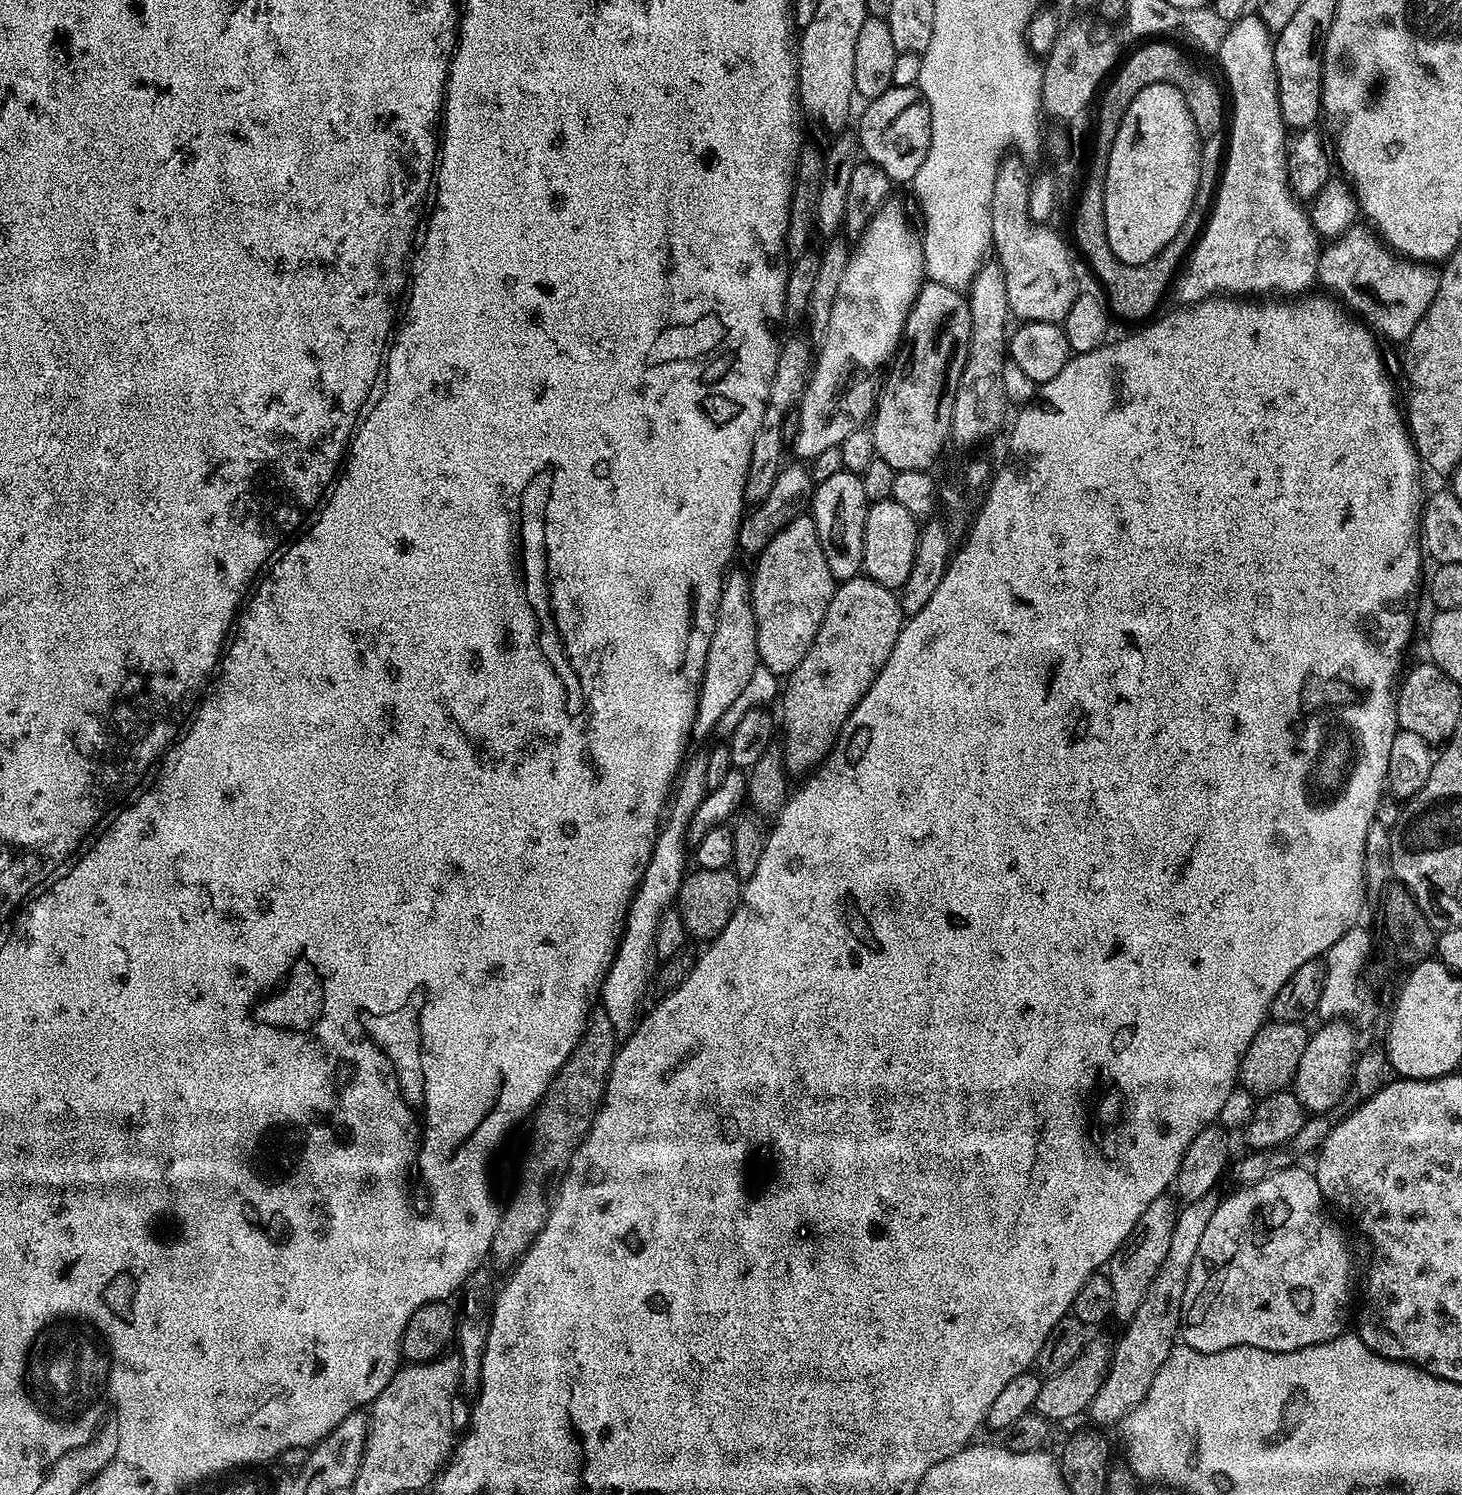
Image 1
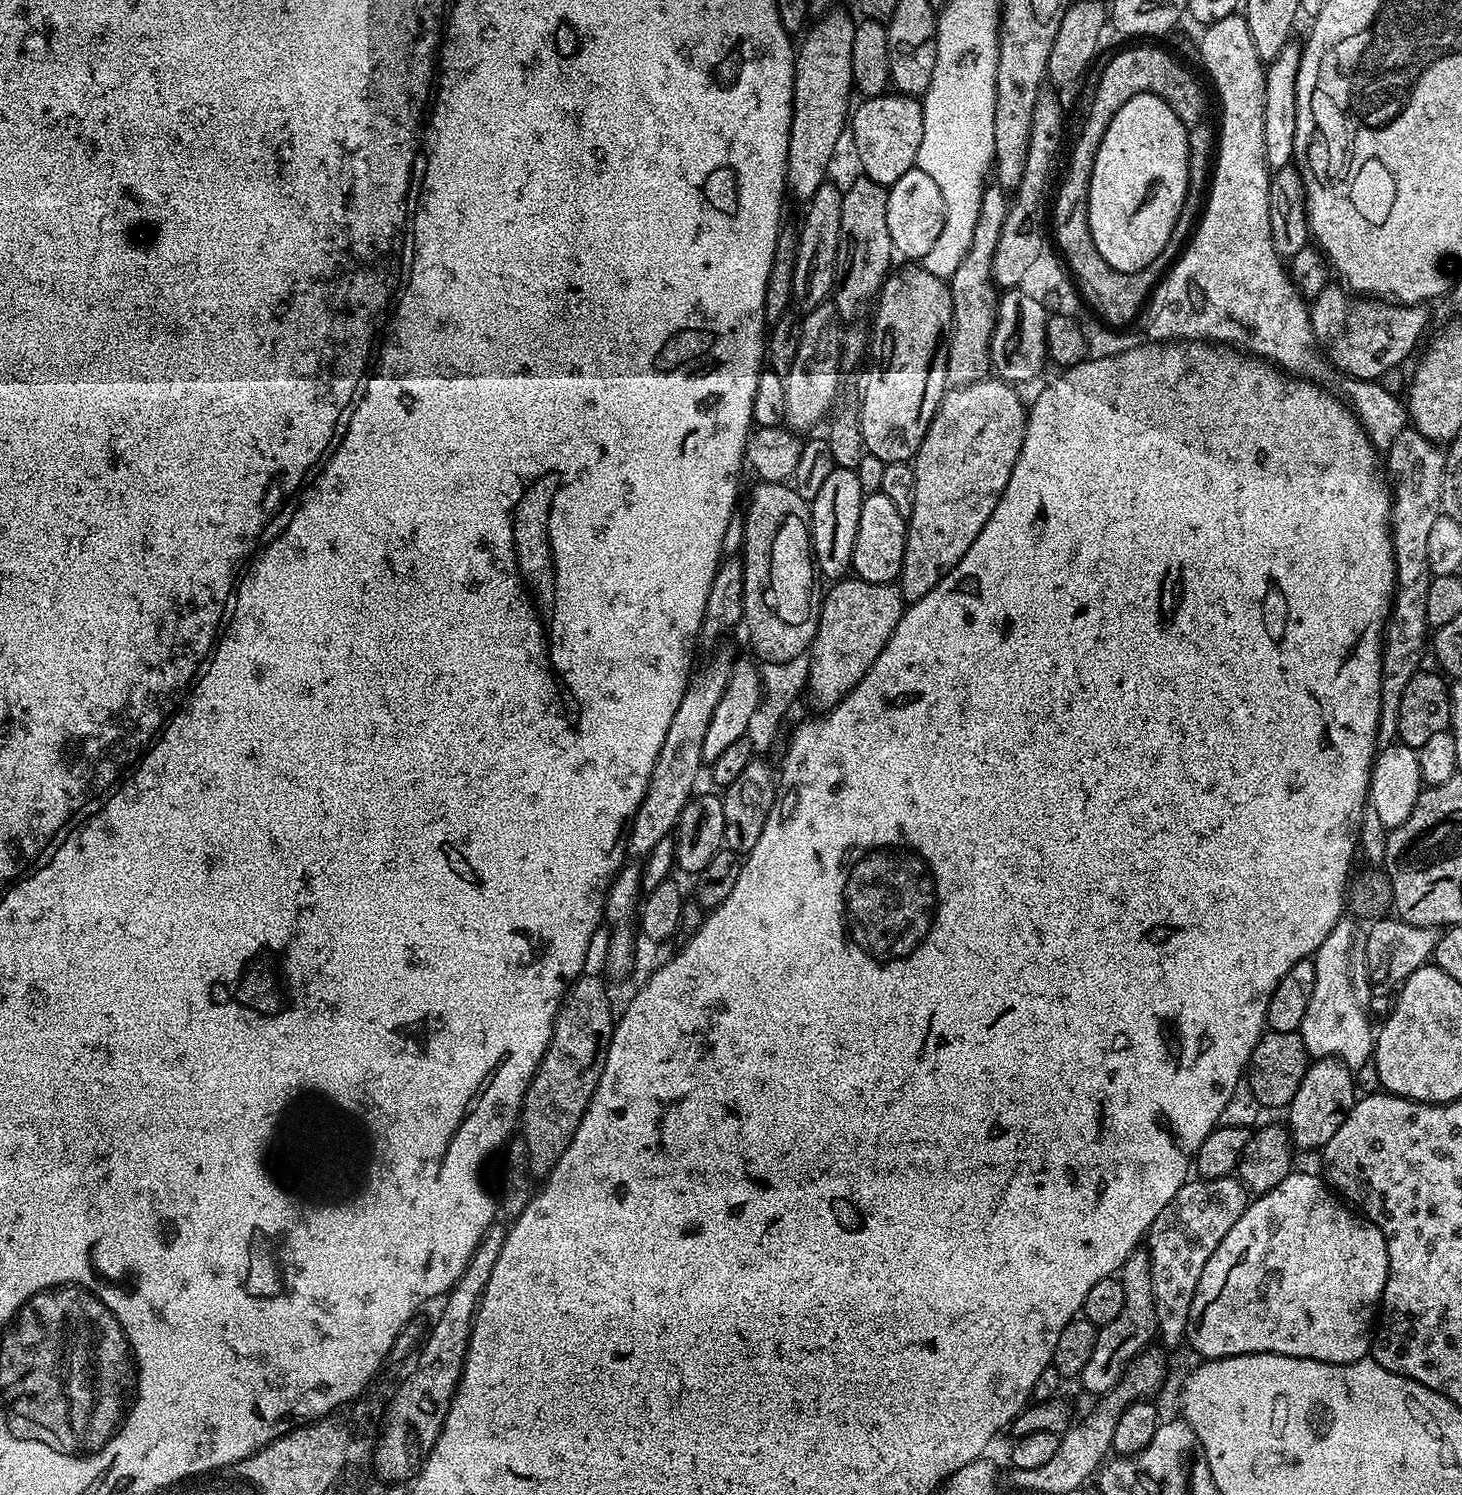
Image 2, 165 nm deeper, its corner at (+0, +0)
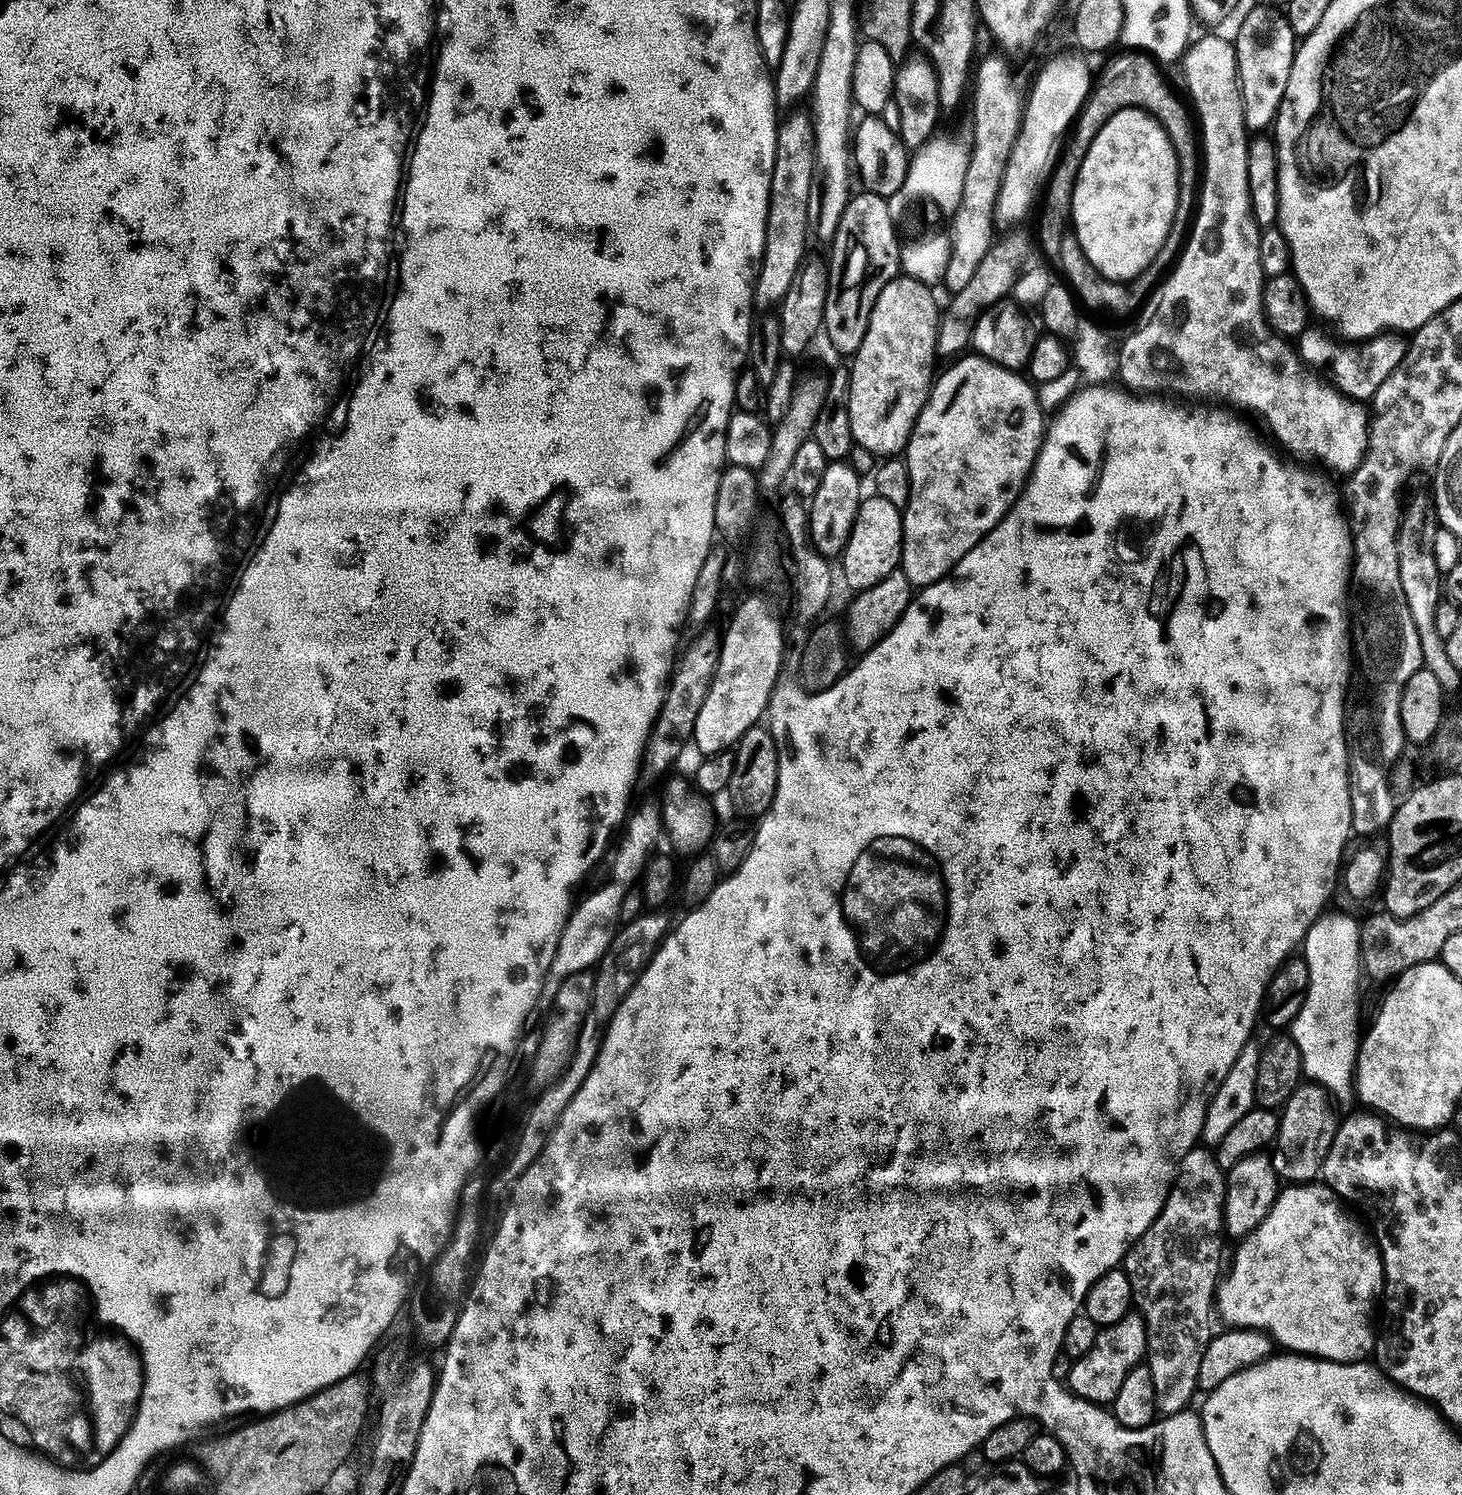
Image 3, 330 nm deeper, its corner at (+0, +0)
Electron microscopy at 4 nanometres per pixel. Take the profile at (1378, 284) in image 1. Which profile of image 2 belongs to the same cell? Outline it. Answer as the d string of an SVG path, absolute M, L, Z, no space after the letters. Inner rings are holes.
M1327 286L1317 297L1310 300L1310 322L1317 345L1321 349L1328 348L1326 356L1333 369L1341 368L1345 377L1354 380L1380 380L1391 368L1398 367L1411 354L1416 343L1417 346L1421 343L1420 335L1428 324L1426 309L1424 304L1397 304L1379 298L1361 298L1343 287Z

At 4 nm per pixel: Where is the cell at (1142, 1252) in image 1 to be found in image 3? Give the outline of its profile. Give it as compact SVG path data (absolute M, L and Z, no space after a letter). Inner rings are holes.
M1139 1314L1123 1316L1118 1322L1103 1325L1096 1333L1096 1344L1084 1356L1073 1359L1070 1378L1066 1382L1074 1395L1101 1406L1111 1405L1119 1386L1130 1370L1141 1364L1148 1350L1144 1317Z

